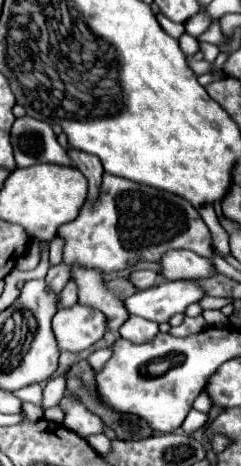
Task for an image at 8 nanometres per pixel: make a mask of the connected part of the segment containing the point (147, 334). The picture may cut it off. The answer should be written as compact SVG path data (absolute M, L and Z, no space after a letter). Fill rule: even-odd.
M131 316L129 320L125 320L125 324L121 324L119 328L119 334L121 338L133 342L133 344L143 344L143 342L149 342L153 340L153 336L159 332L157 324L155 322L149 322L145 318L139 318L139 316Z

